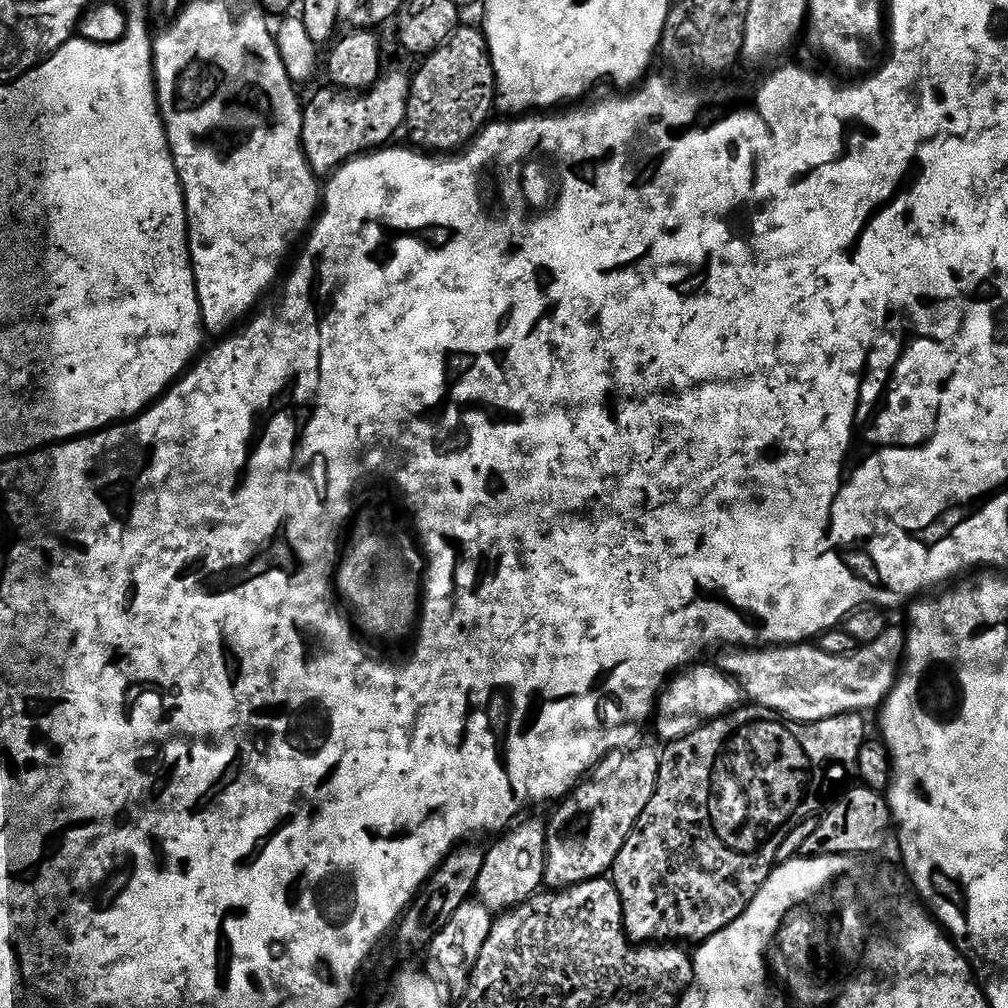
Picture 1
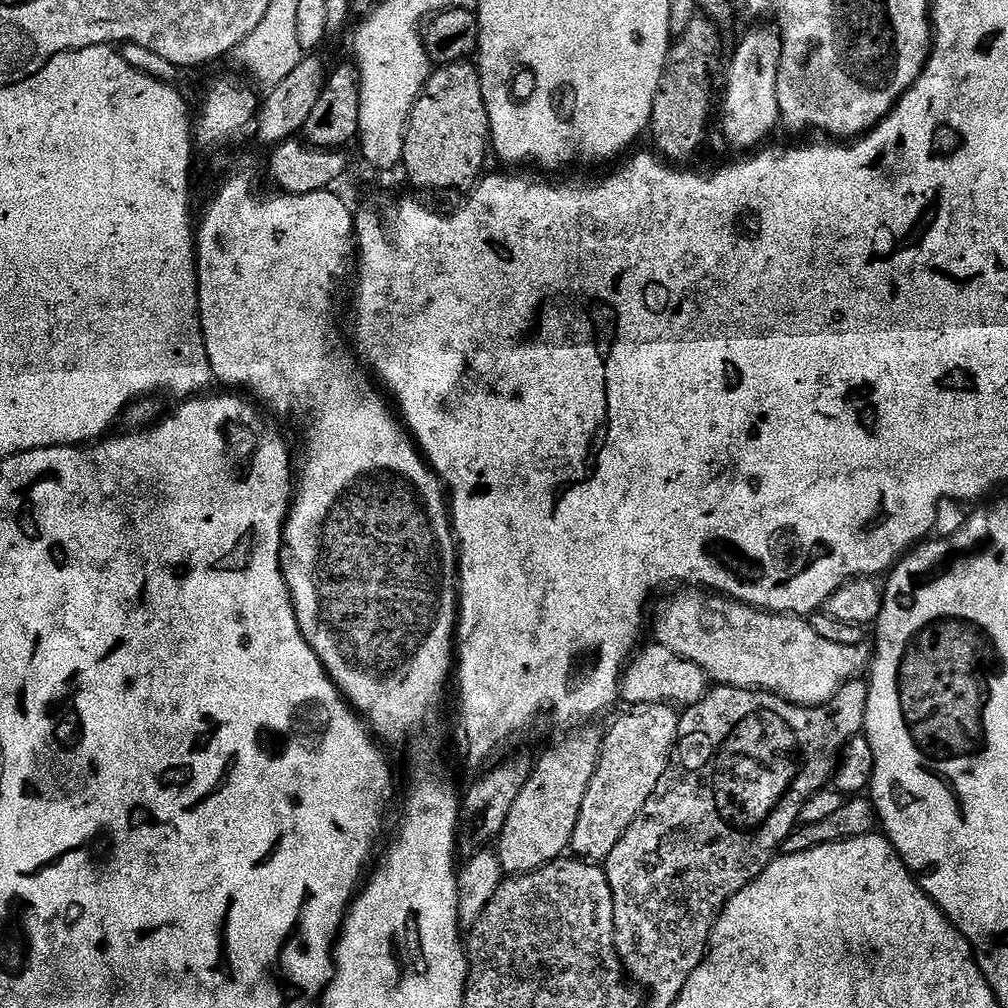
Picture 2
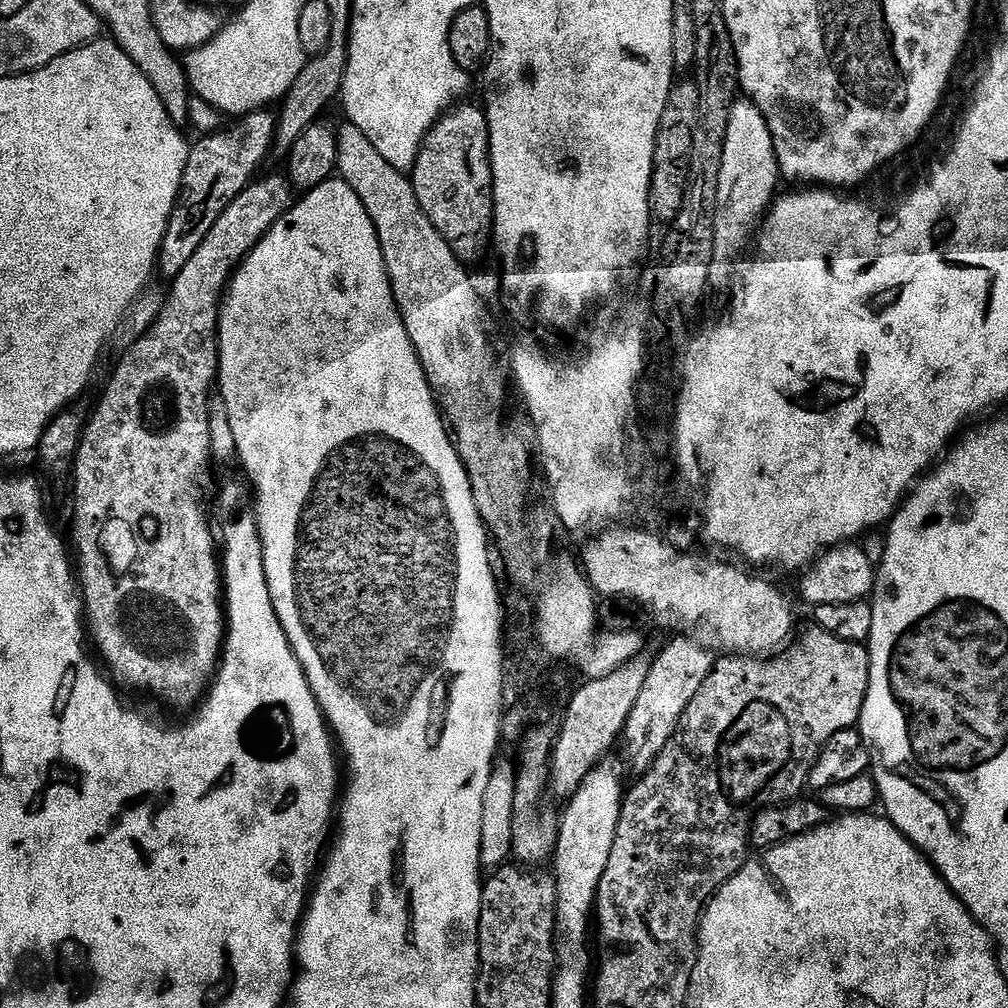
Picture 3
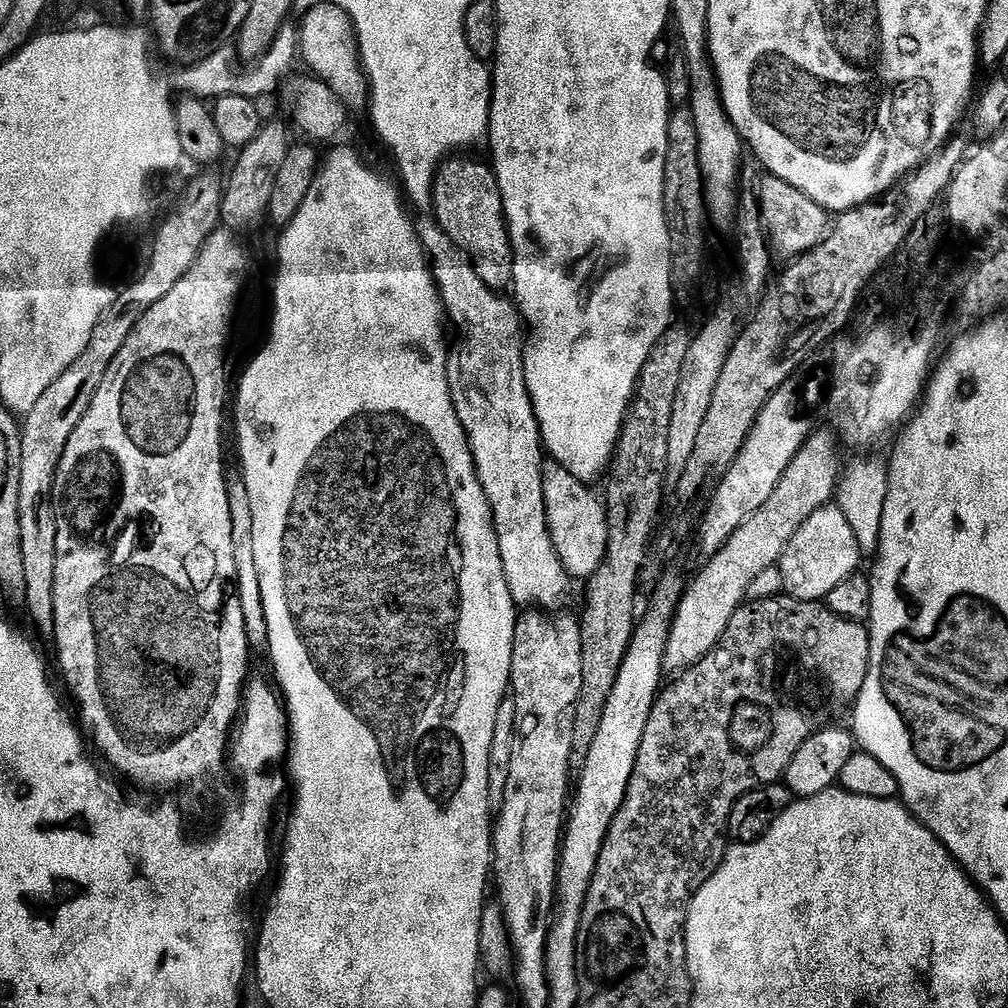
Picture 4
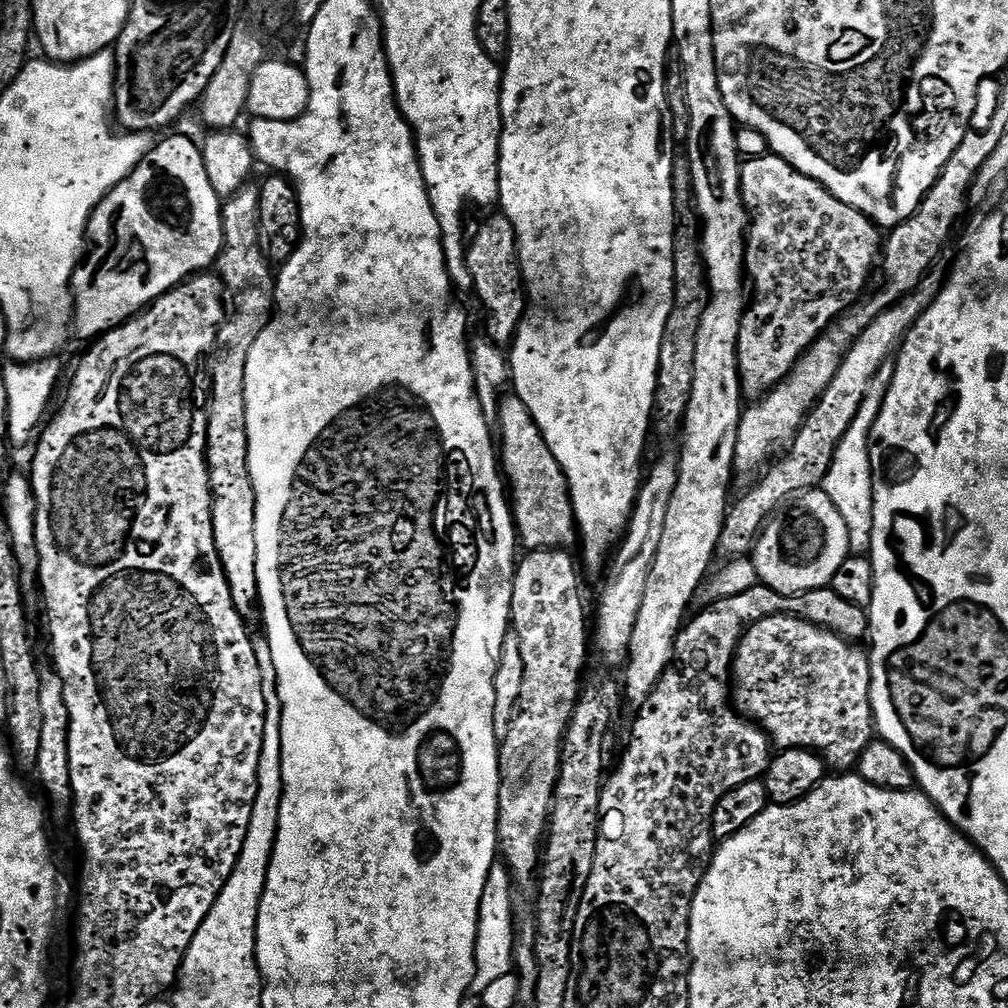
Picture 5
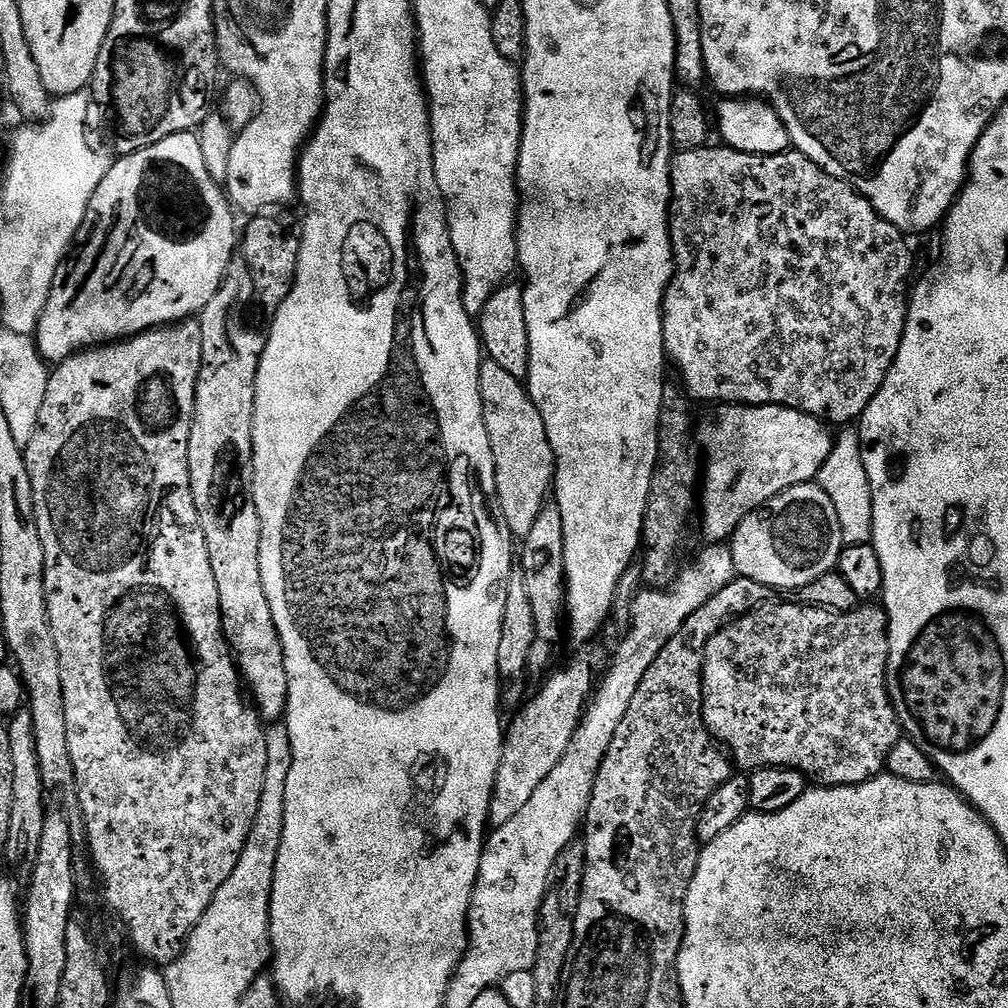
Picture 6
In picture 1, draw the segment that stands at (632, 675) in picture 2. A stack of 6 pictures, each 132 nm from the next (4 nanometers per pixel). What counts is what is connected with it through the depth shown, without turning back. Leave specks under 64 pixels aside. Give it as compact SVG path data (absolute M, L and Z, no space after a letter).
M700 662L683 669L668 681L664 691L661 692L654 725L656 724L656 732L664 742L681 740L682 737L690 735L704 724L741 707L742 693L739 684L725 672L721 672L719 667L712 665L711 668L704 663Z

